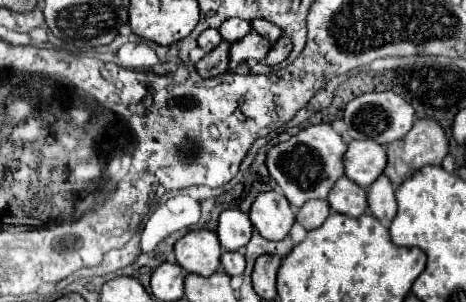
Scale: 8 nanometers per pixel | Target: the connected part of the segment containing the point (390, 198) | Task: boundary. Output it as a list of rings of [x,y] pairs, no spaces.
[[[381,175],[367,189],[367,203],[369,203],[369,211],[371,211],[373,217],[377,217],[379,221],[383,221],[385,225],[391,223],[391,219],[397,213],[397,203],[395,203],[393,187],[391,187],[389,179],[385,179],[385,175]]]

